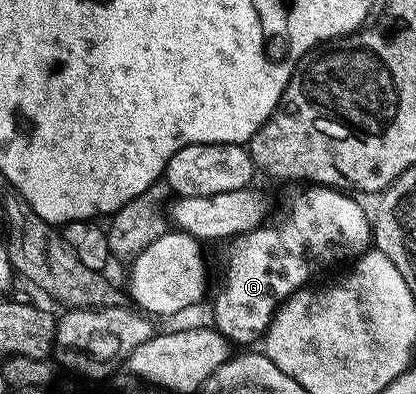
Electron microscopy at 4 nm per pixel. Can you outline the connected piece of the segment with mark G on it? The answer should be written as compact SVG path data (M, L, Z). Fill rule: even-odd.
M303 188L300 194L295 194L287 202L287 211L280 216L276 222L271 222L268 224L261 224L256 230L251 230L248 234L238 234L235 238L230 239L226 243L227 251L223 254L223 279L219 282L219 291L215 294L215 299L211 302L211 318L215 323L213 323L214 329L219 335L227 339L228 342L234 344L239 348L247 348L251 341L258 339L260 336L266 334L269 324L273 320L276 310L279 309L280 304L288 298L291 294L296 294L298 290L304 289L315 277L318 276L322 270L327 270L330 266L335 266L338 262L350 263L352 260L359 257L360 254L366 254L369 247L373 242L373 222L367 214L363 211L363 206L358 197L352 196L350 193L344 192L342 190L337 190L334 188Z

